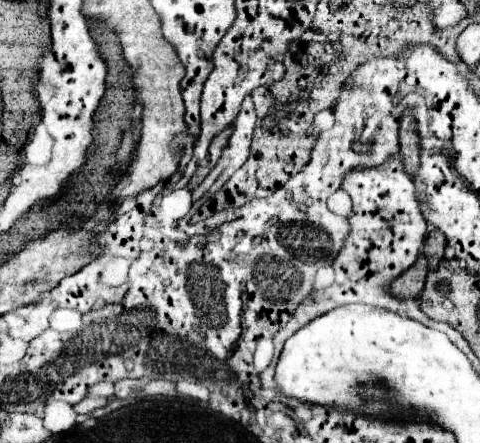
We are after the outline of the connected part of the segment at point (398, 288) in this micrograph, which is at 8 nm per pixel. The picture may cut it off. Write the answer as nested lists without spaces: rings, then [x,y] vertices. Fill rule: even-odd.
[[[421,253],[415,261],[415,265],[411,265],[407,271],[403,271],[399,275],[399,279],[395,279],[391,283],[391,295],[397,299],[407,299],[407,297],[419,297],[419,293],[423,291],[425,285],[425,277],[427,277],[427,259]]]

